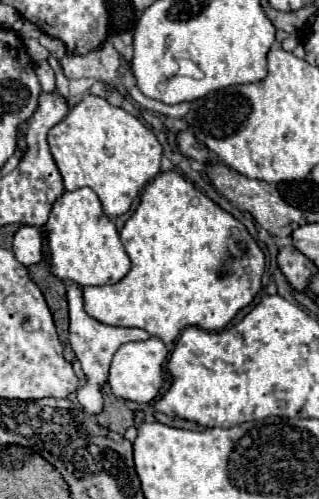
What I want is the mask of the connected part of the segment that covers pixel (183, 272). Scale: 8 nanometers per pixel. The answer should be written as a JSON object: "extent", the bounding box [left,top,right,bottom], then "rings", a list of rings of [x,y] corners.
{"extent":[85,172,265,348],"rings":[[[161,172],[147,186],[139,208],[121,230],[121,242],[131,258],[129,274],[111,286],[85,286],[85,312],[109,326],[147,330],[151,336],[161,338],[169,348],[173,348],[177,336],[187,326],[197,326],[209,332],[223,330],[261,290],[265,256],[257,242],[239,220],[221,210],[203,192],[195,190],[193,184],[185,182],[177,172]]]}

